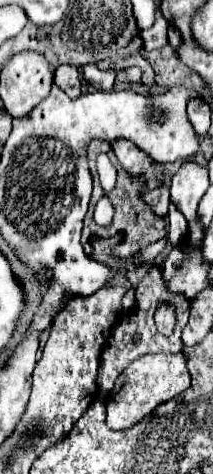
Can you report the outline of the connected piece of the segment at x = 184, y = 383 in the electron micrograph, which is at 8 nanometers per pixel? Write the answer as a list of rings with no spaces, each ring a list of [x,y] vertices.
[[[148,353],[132,361],[122,375],[116,379],[116,389],[112,389],[106,405],[106,424],[110,429],[130,429],[144,415],[152,413],[158,405],[182,395],[190,387],[190,373],[186,369],[186,357],[182,353]]]

